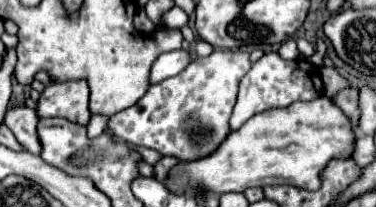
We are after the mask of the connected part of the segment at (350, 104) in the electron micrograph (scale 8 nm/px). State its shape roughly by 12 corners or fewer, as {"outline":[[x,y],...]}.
{"outline":[[358,89],[342,91],[334,99],[358,125]]}

